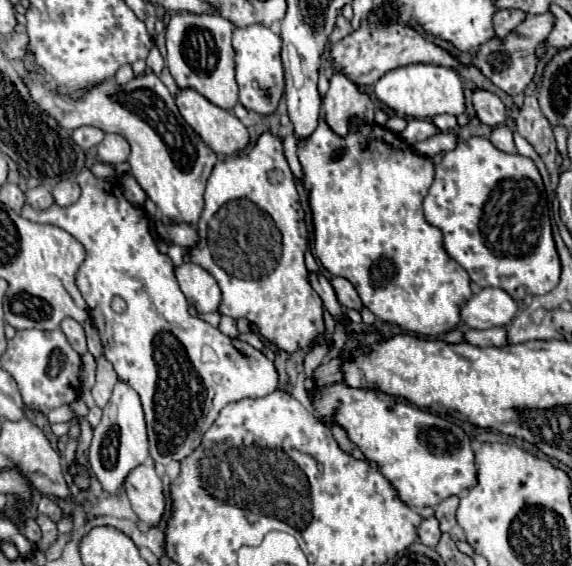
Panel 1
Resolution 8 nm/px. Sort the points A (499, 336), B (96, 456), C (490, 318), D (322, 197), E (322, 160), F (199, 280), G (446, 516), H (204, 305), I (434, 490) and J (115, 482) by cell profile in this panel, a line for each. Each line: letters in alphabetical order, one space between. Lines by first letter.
A
B J
C
D E
F H
G
I

